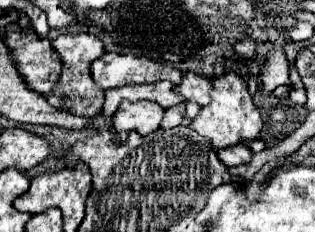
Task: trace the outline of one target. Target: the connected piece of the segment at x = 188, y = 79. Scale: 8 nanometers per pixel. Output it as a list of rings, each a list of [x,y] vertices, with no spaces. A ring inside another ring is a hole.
[[[186,73],[182,77],[182,83],[174,87],[174,93],[184,97],[184,103],[192,101],[198,103],[200,107],[204,107],[204,103],[208,103],[208,95],[212,91],[212,83],[210,79],[196,75],[196,73]]]

